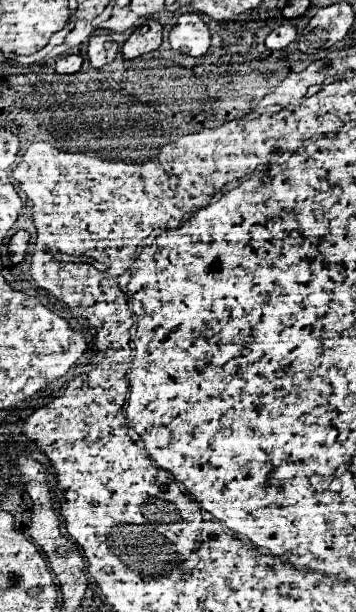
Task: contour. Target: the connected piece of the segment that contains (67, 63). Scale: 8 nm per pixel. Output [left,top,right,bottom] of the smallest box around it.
[55,54,83,74]

